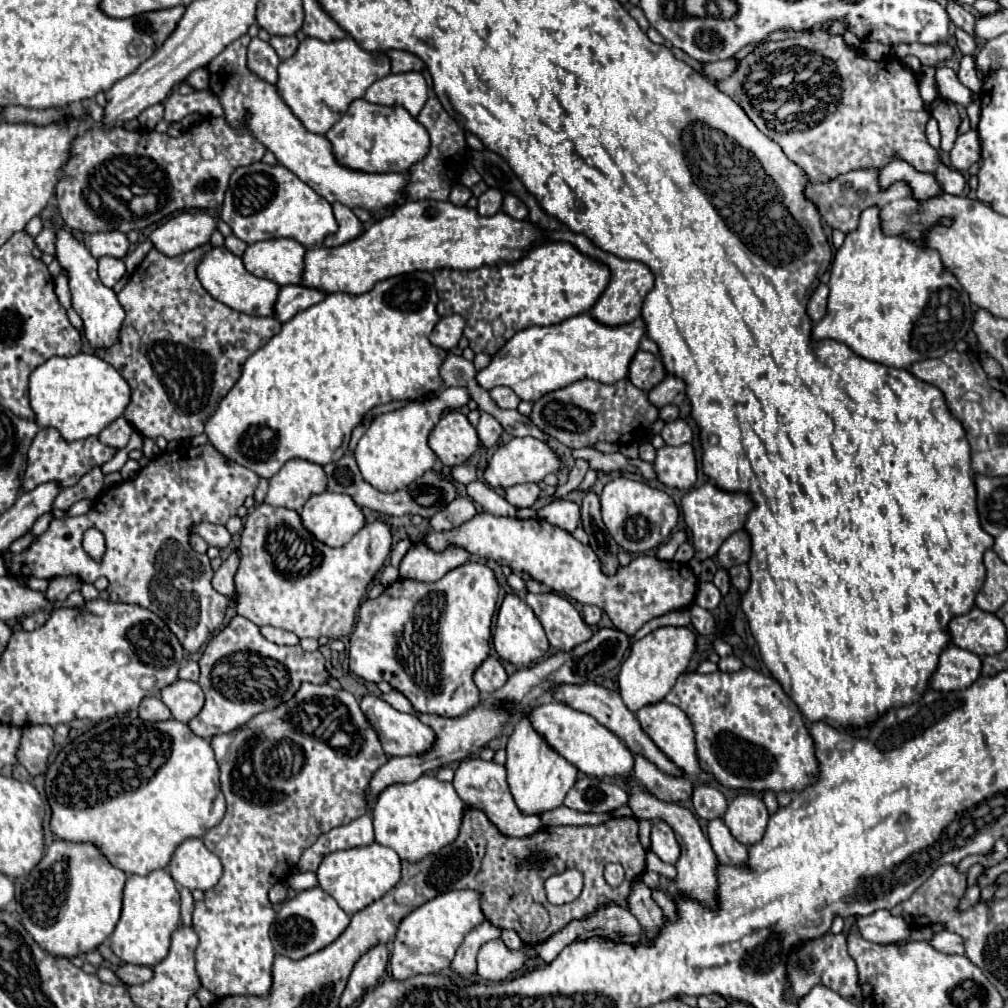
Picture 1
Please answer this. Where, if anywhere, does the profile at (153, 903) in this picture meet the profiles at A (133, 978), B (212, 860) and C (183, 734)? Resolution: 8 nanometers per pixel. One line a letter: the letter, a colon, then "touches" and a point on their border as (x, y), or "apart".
A: touches (137, 964)
B: touches (171, 876)
C: touches (148, 873)

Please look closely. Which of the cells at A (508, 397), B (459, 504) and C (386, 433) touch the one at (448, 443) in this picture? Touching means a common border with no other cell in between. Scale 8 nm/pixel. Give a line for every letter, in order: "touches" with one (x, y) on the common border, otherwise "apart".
A: apart
B: apart
C: touches (429, 445)

